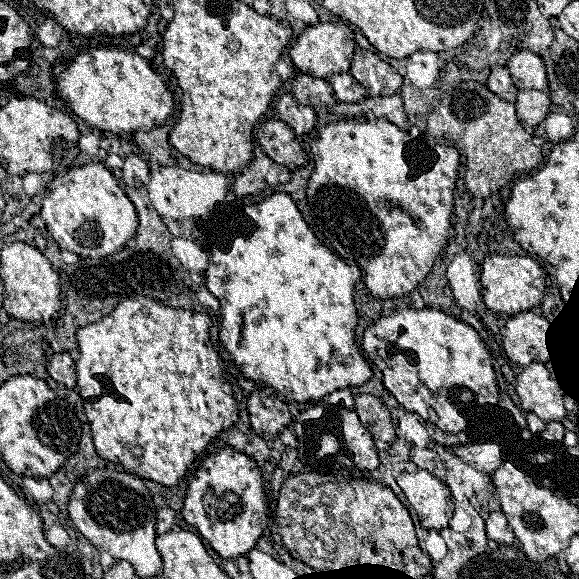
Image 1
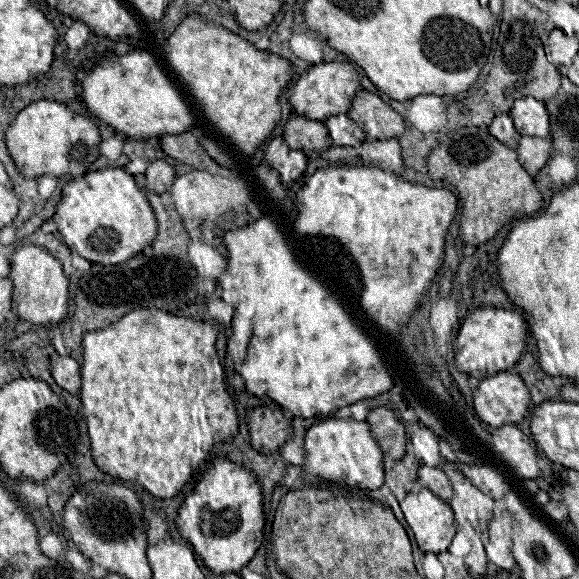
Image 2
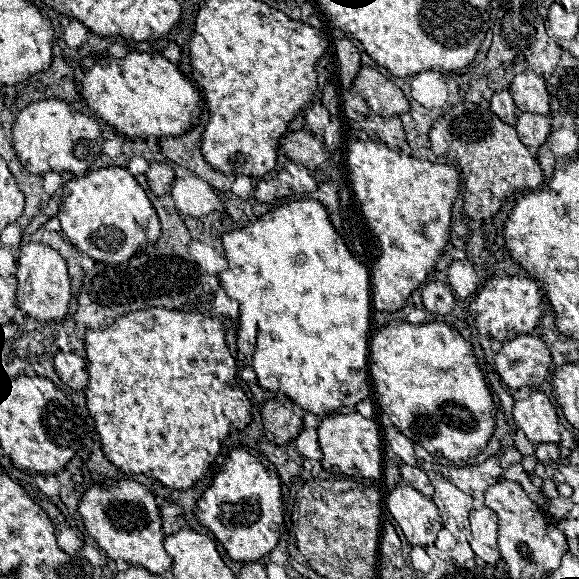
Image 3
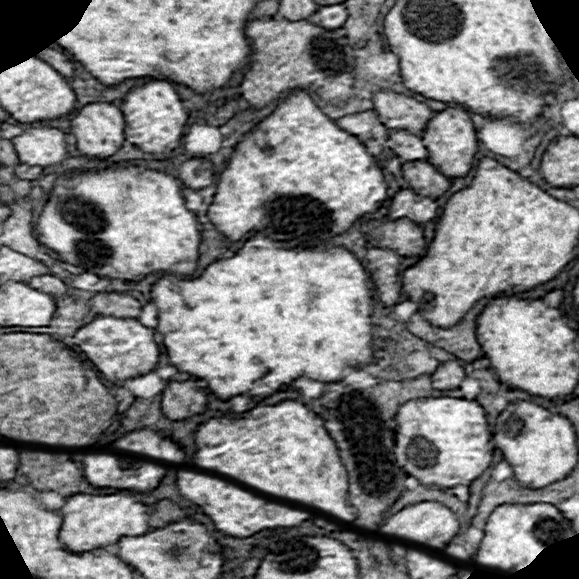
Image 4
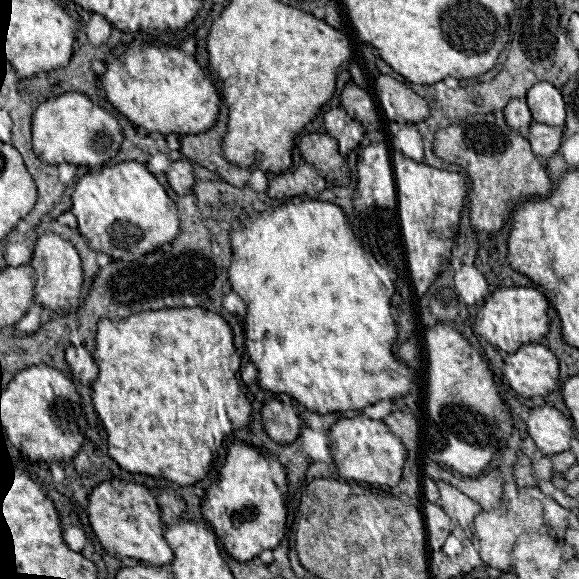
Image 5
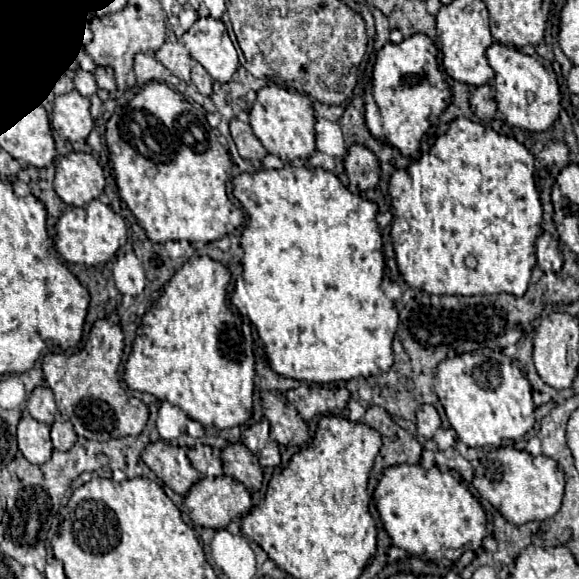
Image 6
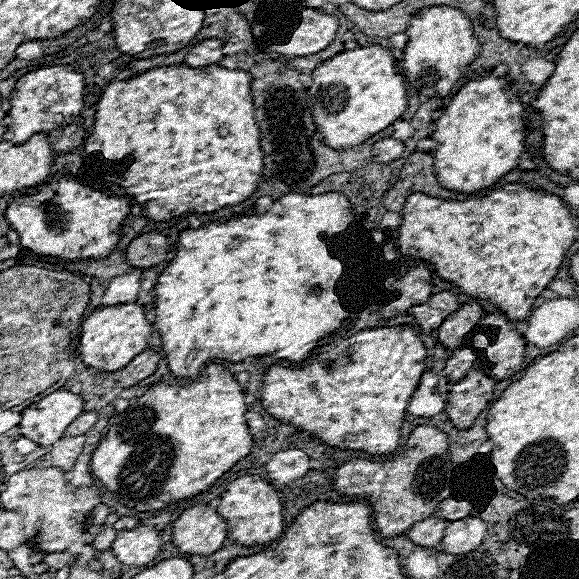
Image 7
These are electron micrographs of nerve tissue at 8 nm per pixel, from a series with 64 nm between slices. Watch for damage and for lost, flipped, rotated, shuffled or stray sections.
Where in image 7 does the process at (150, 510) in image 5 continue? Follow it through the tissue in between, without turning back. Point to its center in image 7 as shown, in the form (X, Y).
(27, 116)

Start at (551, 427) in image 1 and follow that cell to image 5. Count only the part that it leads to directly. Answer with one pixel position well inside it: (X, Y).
(564, 461)

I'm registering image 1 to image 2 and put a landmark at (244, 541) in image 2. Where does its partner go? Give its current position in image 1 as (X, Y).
(250, 523)

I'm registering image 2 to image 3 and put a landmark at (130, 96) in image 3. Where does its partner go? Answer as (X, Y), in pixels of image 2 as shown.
(134, 94)

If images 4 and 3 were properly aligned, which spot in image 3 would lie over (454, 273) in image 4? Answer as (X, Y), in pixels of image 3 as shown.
(247, 122)

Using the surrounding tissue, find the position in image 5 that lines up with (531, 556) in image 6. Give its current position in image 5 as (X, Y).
(56, 60)

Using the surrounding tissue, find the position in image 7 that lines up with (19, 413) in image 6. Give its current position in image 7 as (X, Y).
(439, 555)

